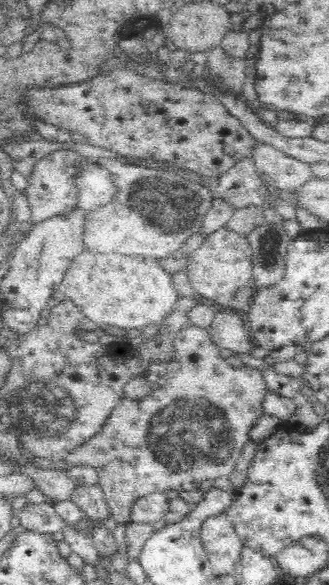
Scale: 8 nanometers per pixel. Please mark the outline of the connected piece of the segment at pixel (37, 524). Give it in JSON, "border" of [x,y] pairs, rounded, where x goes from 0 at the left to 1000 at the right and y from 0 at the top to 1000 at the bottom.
{"border":[[[134,855],[122,862],[79,862],[55,891],[73,904],[97,904],[122,913],[176,913],[204,899],[170,879],[158,858]]]}

